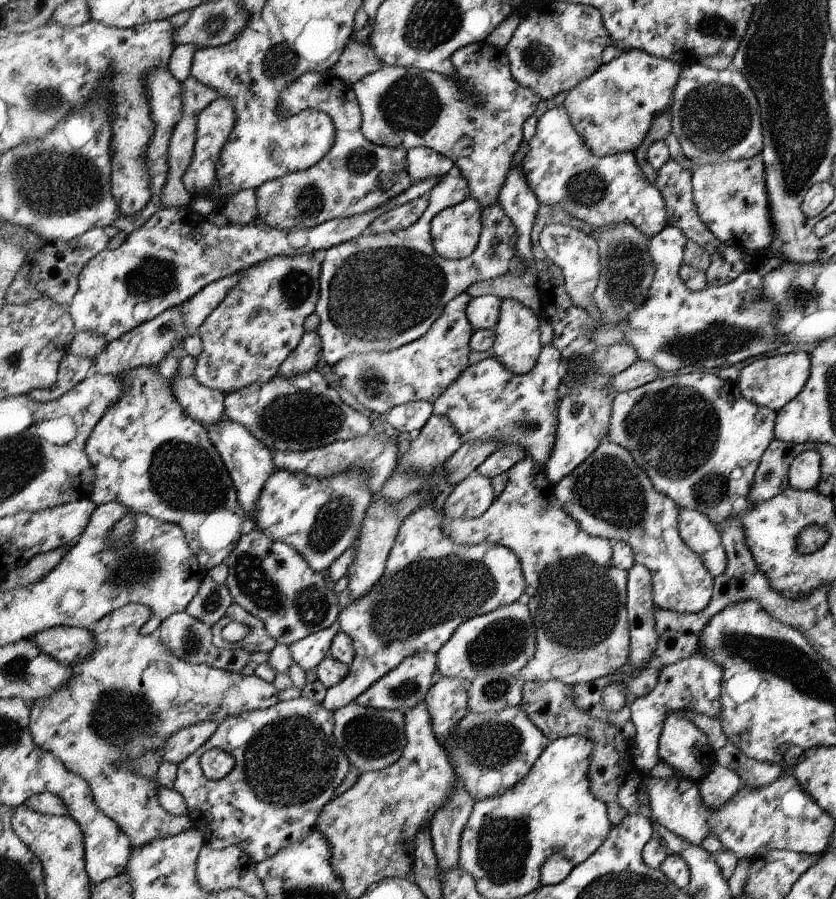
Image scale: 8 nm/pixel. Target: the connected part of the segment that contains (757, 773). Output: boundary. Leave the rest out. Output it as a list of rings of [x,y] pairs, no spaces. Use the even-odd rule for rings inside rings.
[[[728,739],[715,751],[717,767],[734,771],[742,780],[742,788],[760,788],[773,783],[783,772],[780,763],[759,761],[744,754],[737,744]]]

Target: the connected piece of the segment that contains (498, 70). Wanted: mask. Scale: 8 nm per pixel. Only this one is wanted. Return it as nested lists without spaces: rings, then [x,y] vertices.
[[[485,40],[482,42],[475,42],[467,47],[459,48],[454,54],[454,65],[456,74],[451,79],[449,76],[444,76],[434,71],[420,70],[416,67],[397,67],[384,64],[384,66],[375,73],[366,75],[364,78],[358,80],[353,85],[353,91],[359,100],[359,107],[363,111],[363,132],[369,141],[382,145],[383,147],[402,147],[407,150],[416,147],[428,147],[449,159],[455,161],[456,171],[462,172],[470,181],[471,197],[475,198],[482,205],[482,210],[486,211],[488,207],[496,206],[498,204],[500,192],[504,182],[506,182],[507,172],[511,168],[514,160],[515,152],[520,148],[520,140],[522,140],[522,124],[526,123],[528,118],[536,112],[538,104],[541,104],[541,98],[532,89],[526,88],[519,83],[511,72],[511,61],[507,55],[507,49],[501,46],[494,46],[488,44]]]

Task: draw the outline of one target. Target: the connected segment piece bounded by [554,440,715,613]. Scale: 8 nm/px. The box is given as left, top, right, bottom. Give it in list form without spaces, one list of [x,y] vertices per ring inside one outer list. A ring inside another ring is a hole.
[[[602,440],[584,462],[555,484],[554,490],[562,508],[584,532],[631,545],[635,562],[647,566],[652,573],[656,607],[677,613],[697,613],[711,602],[715,577],[679,535],[680,508],[668,495],[656,490],[651,477],[636,464],[627,448]]]

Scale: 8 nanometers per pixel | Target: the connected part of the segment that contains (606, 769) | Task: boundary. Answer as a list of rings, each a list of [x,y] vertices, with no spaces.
[[[550,679],[542,681],[523,681],[523,702],[520,707],[540,728],[546,736],[553,740],[560,737],[581,734],[588,736],[595,744],[591,754],[590,781],[591,791],[607,805],[612,826],[619,825],[628,816],[627,810],[619,803],[619,776],[623,771],[621,756],[615,744],[619,730],[608,721],[589,715],[584,709],[578,708],[575,703],[573,685],[563,683],[561,680]]]

